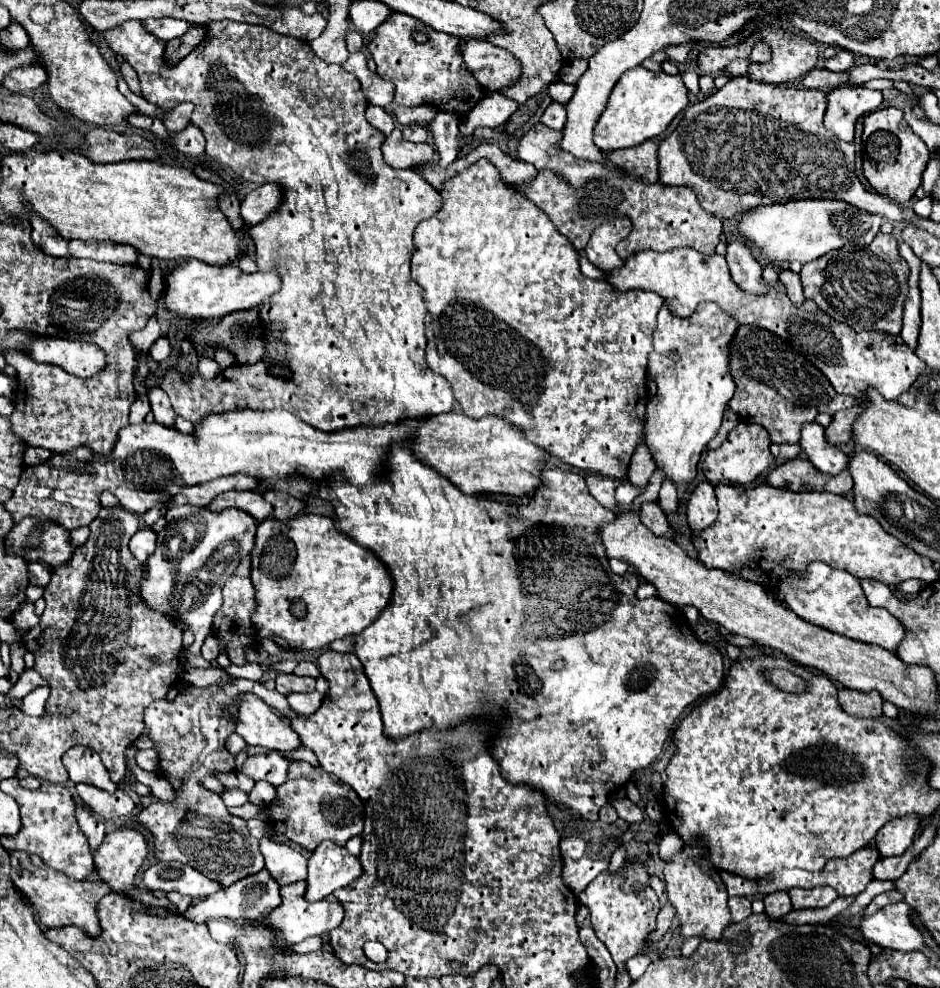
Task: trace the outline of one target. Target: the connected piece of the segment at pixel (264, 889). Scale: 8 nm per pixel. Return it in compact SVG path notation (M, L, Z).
M260 871L256 875L250 875L246 879L240 879L236 883L232 883L230 887L224 887L212 895L208 895L204 901L190 905L182 915L188 917L188 921L196 921L196 923L206 923L208 919L230 919L230 921L254 921L254 919L262 919L268 911L272 911L274 907L280 905L280 885L276 881L272 881L268 871Z

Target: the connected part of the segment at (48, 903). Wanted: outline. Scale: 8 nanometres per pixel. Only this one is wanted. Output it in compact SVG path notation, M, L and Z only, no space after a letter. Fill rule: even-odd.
M10 851L10 855L12 855L10 877L16 889L26 897L26 901L38 913L38 919L46 929L74 925L78 929L84 929L84 933L88 933L90 937L96 937L96 933L100 933L100 919L96 917L96 905L100 903L100 897L106 897L112 891L108 889L108 885L104 885L104 881L74 881L64 873L54 871L40 857L32 853Z

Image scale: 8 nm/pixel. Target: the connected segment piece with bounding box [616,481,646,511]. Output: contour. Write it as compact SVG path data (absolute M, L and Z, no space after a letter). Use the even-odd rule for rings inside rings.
M622 481L618 487L616 487L616 499L620 503L620 509L622 511L630 511L630 505L632 505L632 499L642 495L646 491L646 487L638 487L638 485L632 485L630 481Z

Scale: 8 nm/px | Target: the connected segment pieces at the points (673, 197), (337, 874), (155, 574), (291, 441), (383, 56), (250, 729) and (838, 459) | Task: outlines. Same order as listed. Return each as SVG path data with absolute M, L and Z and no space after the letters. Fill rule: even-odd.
M540 171L530 185L520 185L518 191L532 199L578 251L584 251L596 225L616 215L624 215L634 221L630 235L620 243L620 251L616 246L616 252L622 259L644 249L670 251L676 247L692 247L704 255L712 255L722 233L722 221L712 217L712 213L704 213L700 201L688 187L664 187L660 183L646 185L640 179L616 175L608 181L592 181L582 191L574 191L568 189L568 185L552 171Z
M322 841L308 859L308 901L320 901L362 875L360 861L332 841Z
M196 505L172 507L164 519L166 527L158 533L158 547L148 559L148 573L142 577L142 597L148 607L190 625L195 640L187 651L198 656L204 639L212 631L212 615L222 605L224 581L256 545L258 521L242 509L212 513Z
M238 409L210 413L194 423L194 433L166 429L166 425L156 421L128 425L120 429L110 457L100 457L100 453L80 447L62 453L62 463L58 465L52 455L46 462L23 468L20 485L4 507L12 513L16 523L24 517L40 517L52 519L66 529L76 529L90 525L98 517L102 509L100 495L104 491L116 495L124 509L144 515L158 503L166 503L184 487L208 483L230 473L246 473L262 481L288 481L300 477L312 491L318 491L328 475L342 471L350 483L364 487L384 479L386 459L394 443L406 445L416 461L432 467L462 493L482 497L532 495L540 487L540 469L546 457L546 451L528 443L518 427L508 425L500 417L482 417L476 421L450 411L428 419L388 423L384 427L358 425L324 433L288 411ZM42 485L50 487L50 497L38 495ZM70 487L72 499L62 495L62 491Z
M392 13L388 21L376 29L374 39L368 43L368 49L376 61L376 73L384 79L390 79L396 85L396 97L394 97L396 105L408 107L428 103L442 111L464 117L484 97L484 89L466 69L458 45L460 45L458 37L434 31L406 13Z
M244 695L238 707L236 733L242 735L248 745L260 745L278 753L290 753L302 745L300 735L290 723L280 719L256 695Z
M818 423L802 425L800 447L806 451L808 459L828 475L838 475L842 469L848 467L848 455L842 453L836 445L828 445L824 427Z

